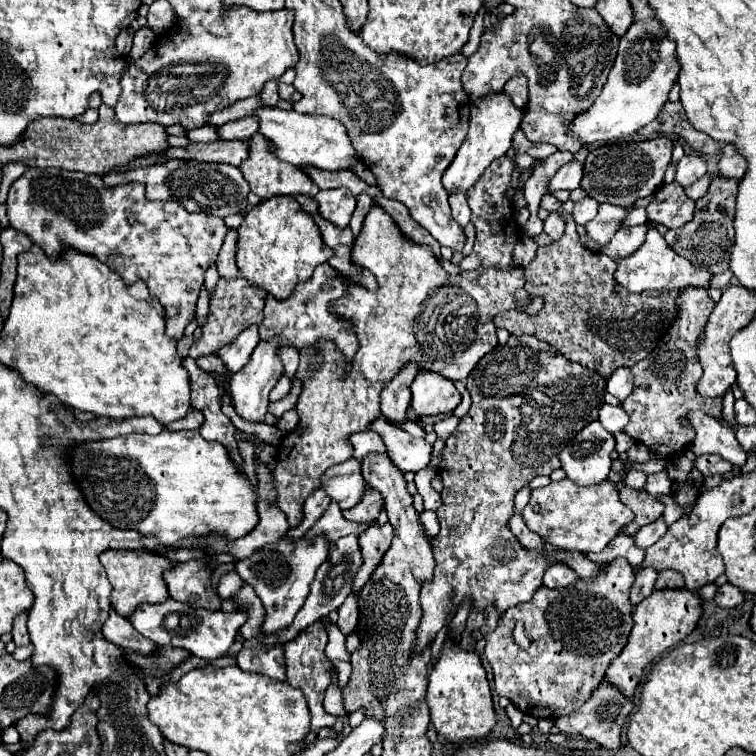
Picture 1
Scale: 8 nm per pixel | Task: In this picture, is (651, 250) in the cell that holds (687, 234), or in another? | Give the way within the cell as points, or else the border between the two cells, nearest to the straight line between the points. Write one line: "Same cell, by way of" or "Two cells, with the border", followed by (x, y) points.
Two cells, with the border (664, 237), (666, 243), (678, 255), (685, 257), (694, 265), (708, 269), (713, 274)

